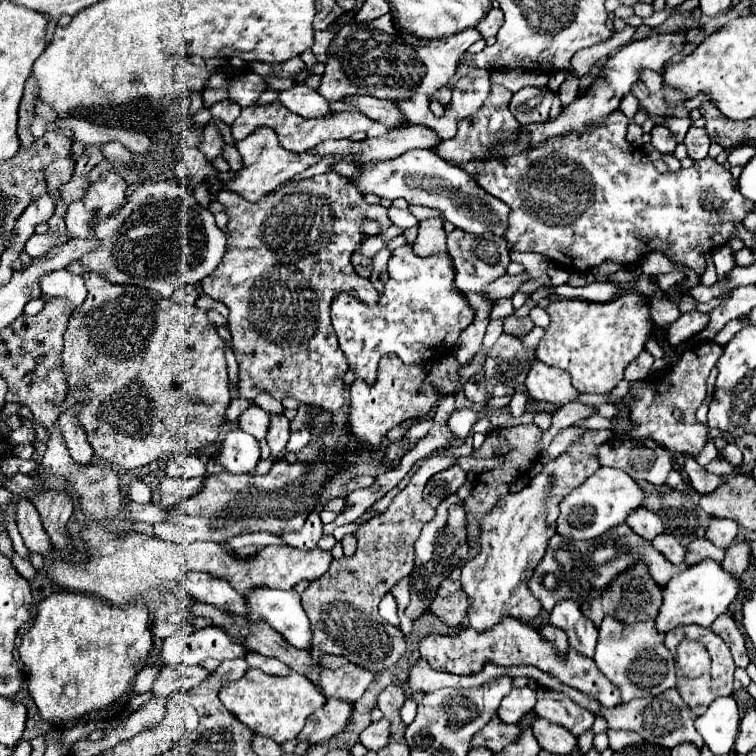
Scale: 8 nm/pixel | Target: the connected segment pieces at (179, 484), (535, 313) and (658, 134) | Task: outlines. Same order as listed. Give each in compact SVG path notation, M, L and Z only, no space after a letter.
M205 476L199 478L163 478L159 484L159 494L153 496L153 502L157 504L165 504L165 506L177 506L183 500L195 496L201 488L203 488Z
M533 308L533 310L529 312L529 316L531 316L533 322L535 322L537 326L541 326L541 328L547 328L547 326L551 324L551 318L549 318L549 314L545 312L545 308Z
M655 126L651 130L651 144L661 152L661 154L671 154L677 146L677 140L673 132L667 126Z

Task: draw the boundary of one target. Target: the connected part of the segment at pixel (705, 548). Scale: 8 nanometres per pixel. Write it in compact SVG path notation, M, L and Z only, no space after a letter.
M693 540L687 548L687 556L685 556L685 564L687 566L695 566L705 558L713 558L715 562L721 562L725 556L725 550L709 544L709 540Z

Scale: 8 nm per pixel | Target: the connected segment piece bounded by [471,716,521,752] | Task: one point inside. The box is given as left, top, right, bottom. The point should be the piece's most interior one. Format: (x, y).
(495, 735)

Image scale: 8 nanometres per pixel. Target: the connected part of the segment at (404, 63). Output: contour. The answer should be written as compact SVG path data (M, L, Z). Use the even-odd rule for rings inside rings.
M391 14L365 24L353 20L339 30L339 36L329 46L329 60L325 64L319 92L331 102L341 102L347 96L375 96L389 100L407 100L415 94L431 96L449 84L459 66L459 58L479 38L481 34L475 28L469 28L449 38L421 40L413 34L399 34Z

